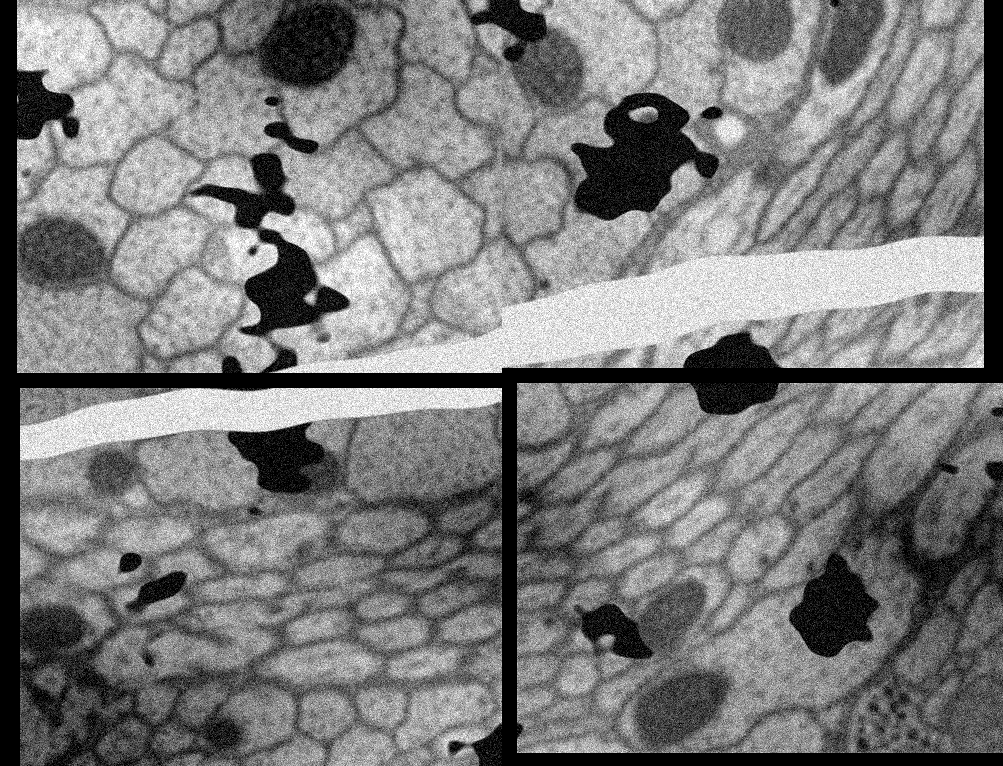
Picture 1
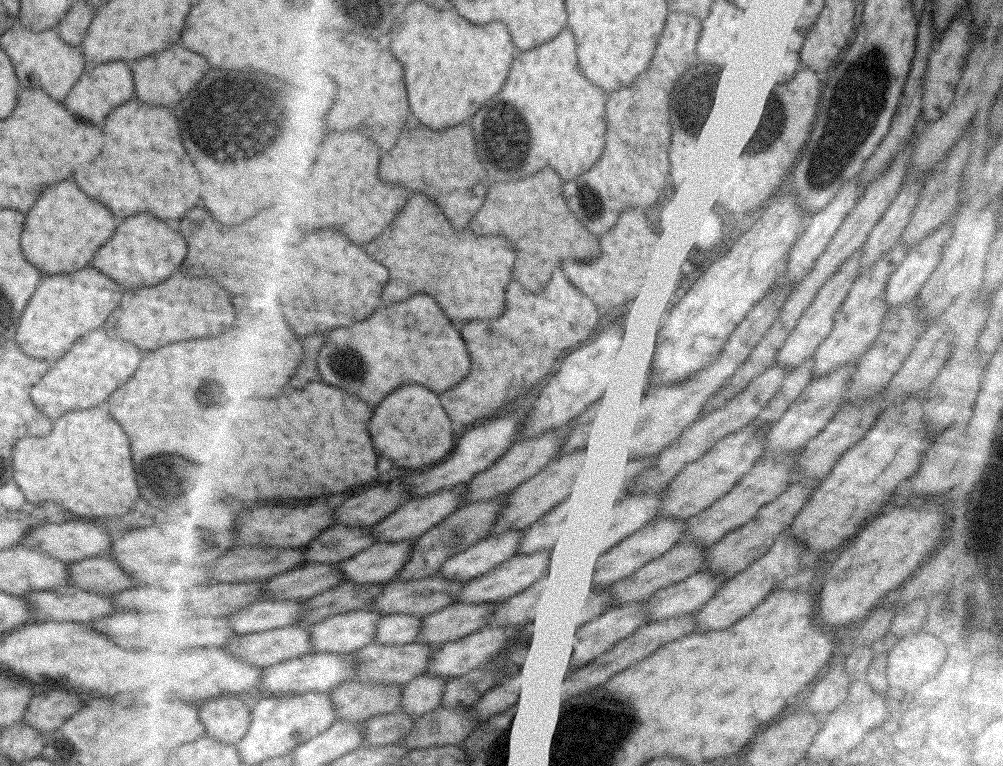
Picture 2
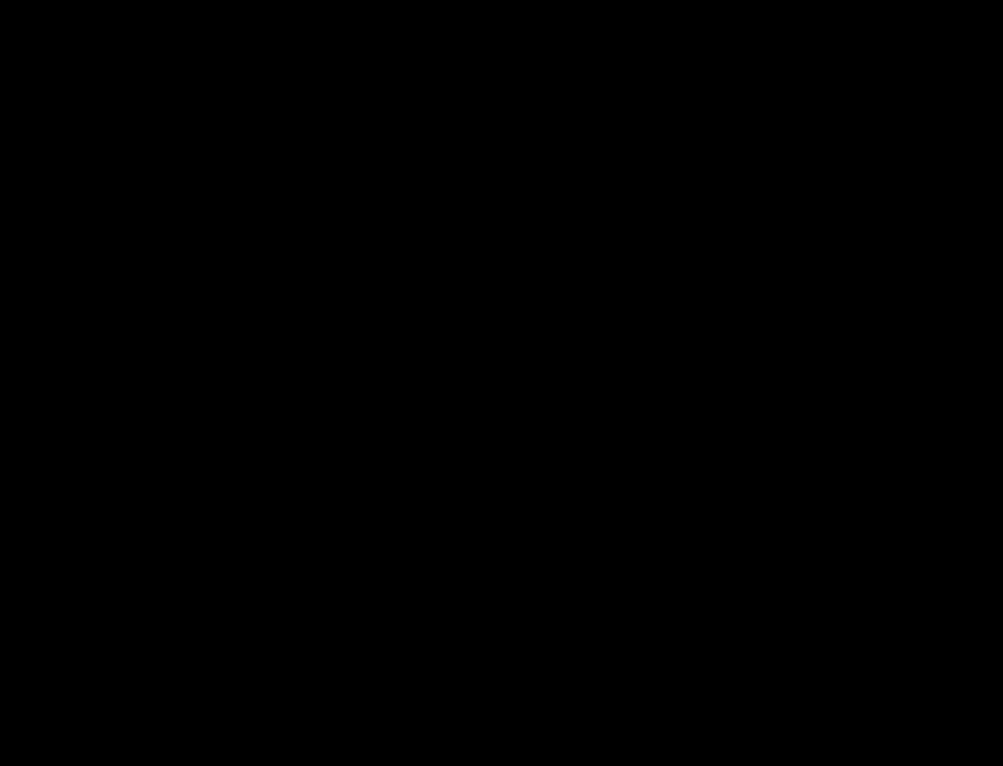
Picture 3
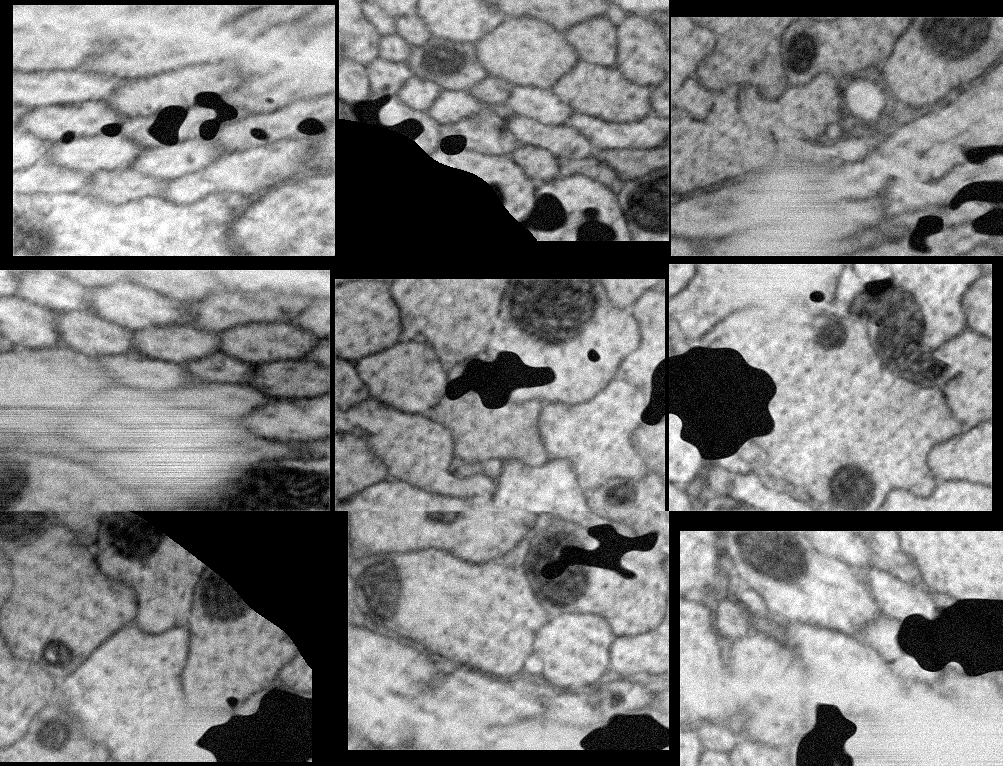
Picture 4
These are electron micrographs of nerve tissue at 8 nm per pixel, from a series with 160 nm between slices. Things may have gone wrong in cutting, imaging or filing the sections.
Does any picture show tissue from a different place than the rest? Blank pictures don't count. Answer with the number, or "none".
none

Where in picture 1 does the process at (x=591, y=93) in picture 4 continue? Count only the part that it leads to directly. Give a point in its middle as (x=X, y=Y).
(x=352, y=756)

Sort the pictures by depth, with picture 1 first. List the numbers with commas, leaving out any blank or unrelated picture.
1, 2, 4

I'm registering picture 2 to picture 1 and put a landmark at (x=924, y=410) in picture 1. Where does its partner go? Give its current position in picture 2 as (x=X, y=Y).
(x=815, y=503)

